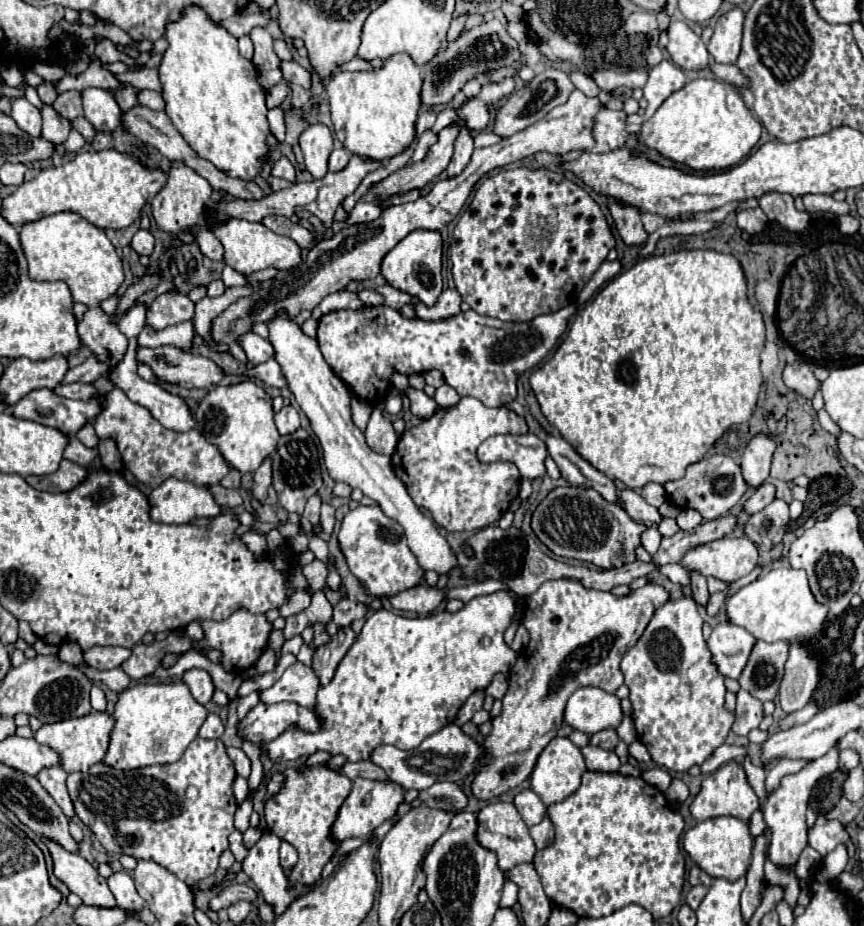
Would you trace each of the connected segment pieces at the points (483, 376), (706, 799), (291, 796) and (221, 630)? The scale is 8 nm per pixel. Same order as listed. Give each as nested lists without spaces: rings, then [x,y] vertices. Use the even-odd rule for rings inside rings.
[[[570,304],[554,314],[536,316],[532,322],[510,322],[504,328],[496,328],[492,318],[480,316],[474,310],[460,312],[452,318],[442,320],[420,320],[420,318],[404,318],[400,312],[388,306],[364,306],[360,310],[336,310],[318,320],[318,344],[324,360],[330,364],[334,374],[350,388],[350,392],[370,404],[372,408],[386,400],[392,388],[392,374],[424,374],[428,370],[440,370],[444,382],[452,386],[460,396],[478,398],[484,406],[508,406],[516,398],[516,378],[540,364],[548,352],[556,346],[560,336],[564,334],[570,316],[576,312],[576,304]]]
[[[728,762],[722,768],[718,768],[714,774],[710,774],[702,780],[700,792],[690,802],[690,814],[698,822],[708,820],[708,818],[716,818],[716,816],[734,816],[734,818],[740,818],[740,820],[748,822],[752,812],[758,808],[758,804],[760,804],[758,796],[754,794],[752,786],[748,784],[744,768],[736,762]]]
[[[322,764],[312,768],[298,770],[294,766],[286,766],[282,770],[284,786],[280,786],[280,794],[274,794],[264,804],[264,818],[270,832],[290,842],[298,850],[298,864],[290,874],[290,882],[314,884],[320,880],[322,868],[330,862],[338,842],[330,836],[330,826],[336,820],[336,814],[352,790],[352,780],[344,778],[340,772],[334,772]]]
[[[240,608],[230,618],[220,620],[220,622],[202,620],[202,630],[204,630],[204,638],[202,640],[194,640],[192,648],[196,652],[204,652],[204,650],[216,648],[216,650],[222,652],[220,664],[224,666],[226,672],[244,674],[248,668],[252,668],[256,664],[260,654],[266,650],[268,636],[272,632],[272,622],[268,622],[264,614],[250,614],[246,608]]]

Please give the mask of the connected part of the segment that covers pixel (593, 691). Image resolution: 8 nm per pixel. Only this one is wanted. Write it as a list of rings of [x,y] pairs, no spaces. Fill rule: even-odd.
[[[578,688],[566,704],[564,722],[588,736],[606,728],[618,728],[622,722],[620,698],[600,688]]]

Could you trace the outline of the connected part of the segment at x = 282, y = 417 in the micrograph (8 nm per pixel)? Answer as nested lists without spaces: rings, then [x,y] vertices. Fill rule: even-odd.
[[[284,406],[276,416],[274,416],[274,422],[276,422],[276,428],[278,432],[284,436],[284,434],[292,434],[300,428],[300,418],[298,418],[298,412],[292,408],[292,406]]]

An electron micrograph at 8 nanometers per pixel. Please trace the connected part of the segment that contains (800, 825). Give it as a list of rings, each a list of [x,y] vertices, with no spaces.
[[[836,744],[822,758],[810,760],[796,774],[784,776],[780,786],[778,786],[778,790],[768,794],[768,800],[764,804],[764,822],[766,822],[766,828],[768,828],[768,840],[770,840],[768,854],[770,854],[774,864],[778,864],[778,866],[794,866],[798,862],[800,852],[808,844],[808,838],[806,838],[806,834],[808,834],[808,828],[806,828],[806,808],[808,808],[810,792],[812,792],[814,784],[820,778],[824,778],[824,776],[828,776],[828,774],[838,770],[838,756],[840,756],[840,750],[838,750],[838,744]]]

